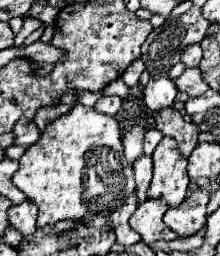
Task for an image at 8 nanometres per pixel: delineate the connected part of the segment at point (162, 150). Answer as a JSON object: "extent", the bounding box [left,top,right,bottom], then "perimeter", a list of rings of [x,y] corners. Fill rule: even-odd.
{"extent":[147,136,189,206],"perimeter":[[[163,136],[163,140],[157,144],[157,148],[153,152],[153,180],[151,180],[147,196],[163,198],[169,206],[179,206],[185,200],[185,192],[189,186],[189,176],[187,176],[185,166],[187,166],[187,160],[177,150],[177,142],[169,136]]]}

